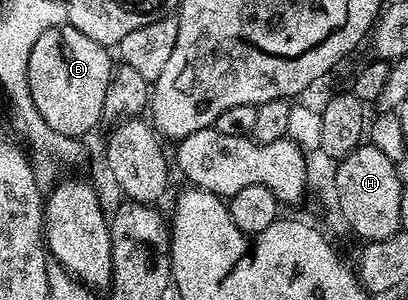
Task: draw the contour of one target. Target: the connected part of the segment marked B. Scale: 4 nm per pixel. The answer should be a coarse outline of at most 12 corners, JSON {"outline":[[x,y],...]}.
{"outline":[[58,25],[29,55],[41,119],[86,138],[103,119],[108,46]]}

